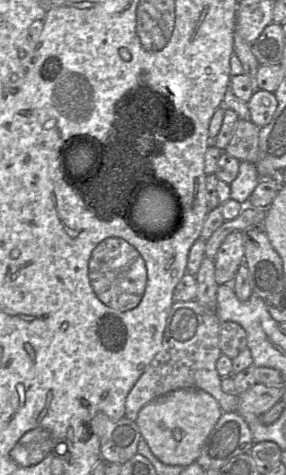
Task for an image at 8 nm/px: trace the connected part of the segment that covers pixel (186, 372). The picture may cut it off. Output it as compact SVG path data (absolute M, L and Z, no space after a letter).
M196 299L174 302L166 321L160 351L155 355L143 374L129 391L125 400L125 417L135 421L140 409L152 400L183 388L198 388L212 395L223 412L237 412L239 395L228 394L221 388L221 378L216 370L216 362L221 355L219 348L220 319L215 311L204 307Z

